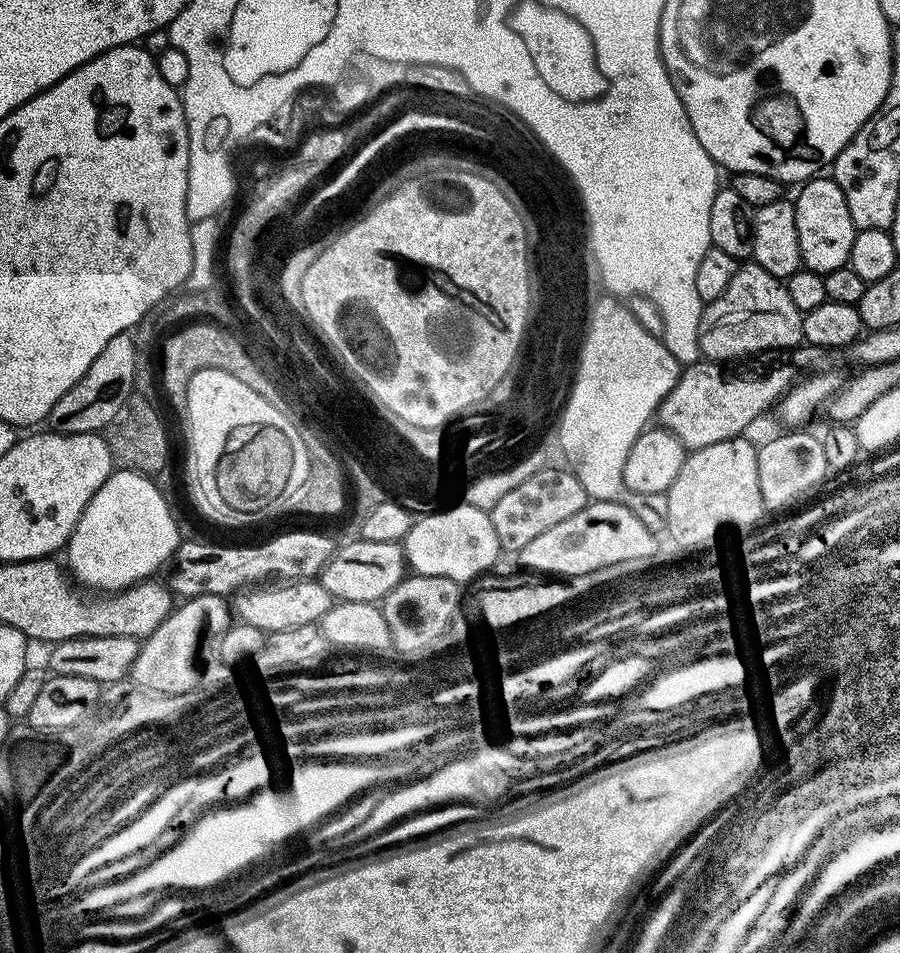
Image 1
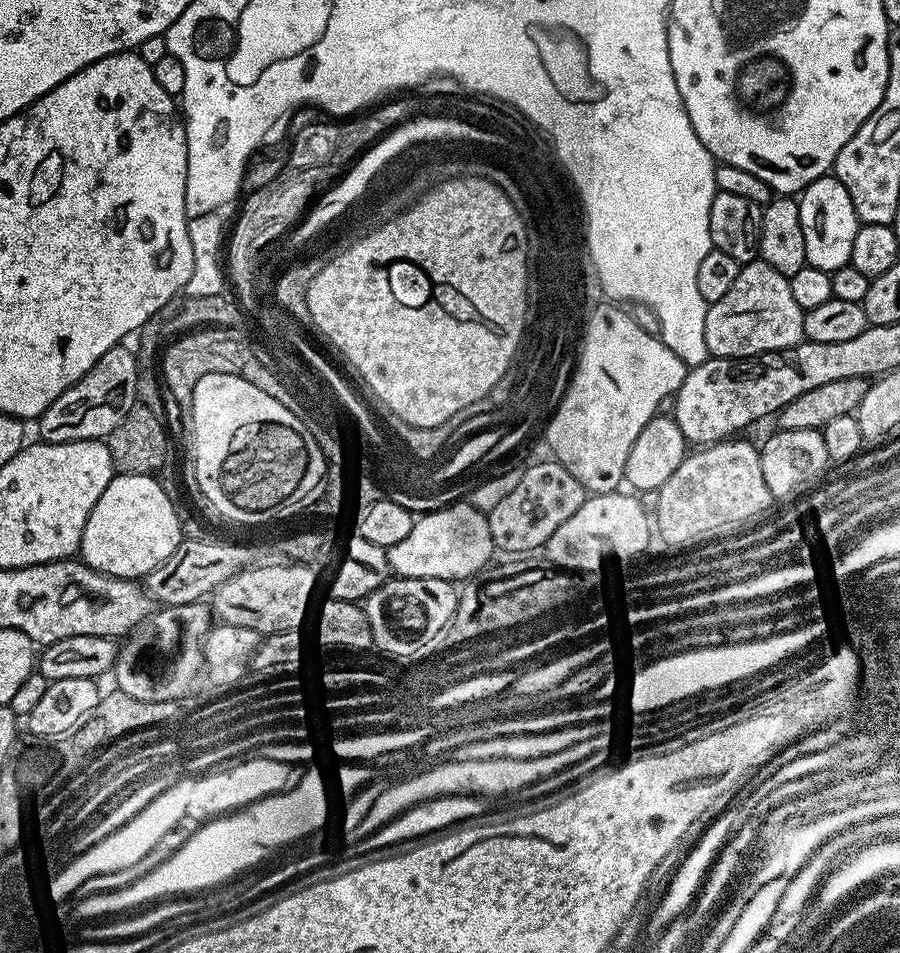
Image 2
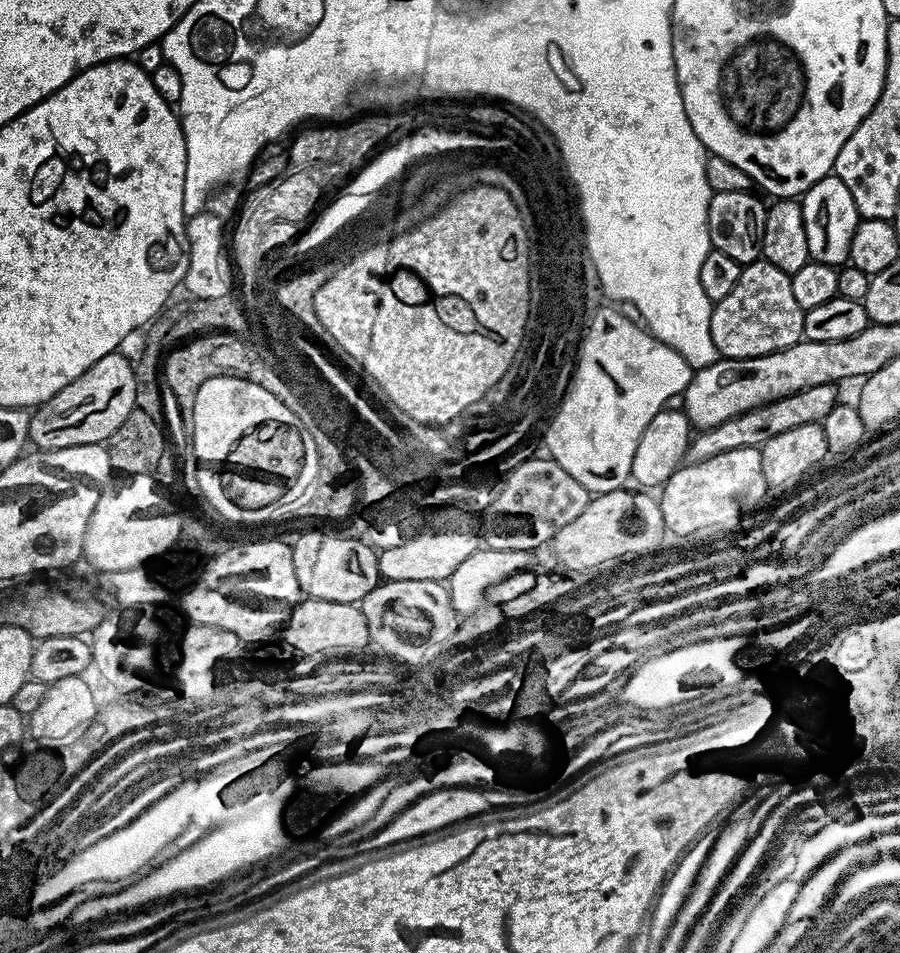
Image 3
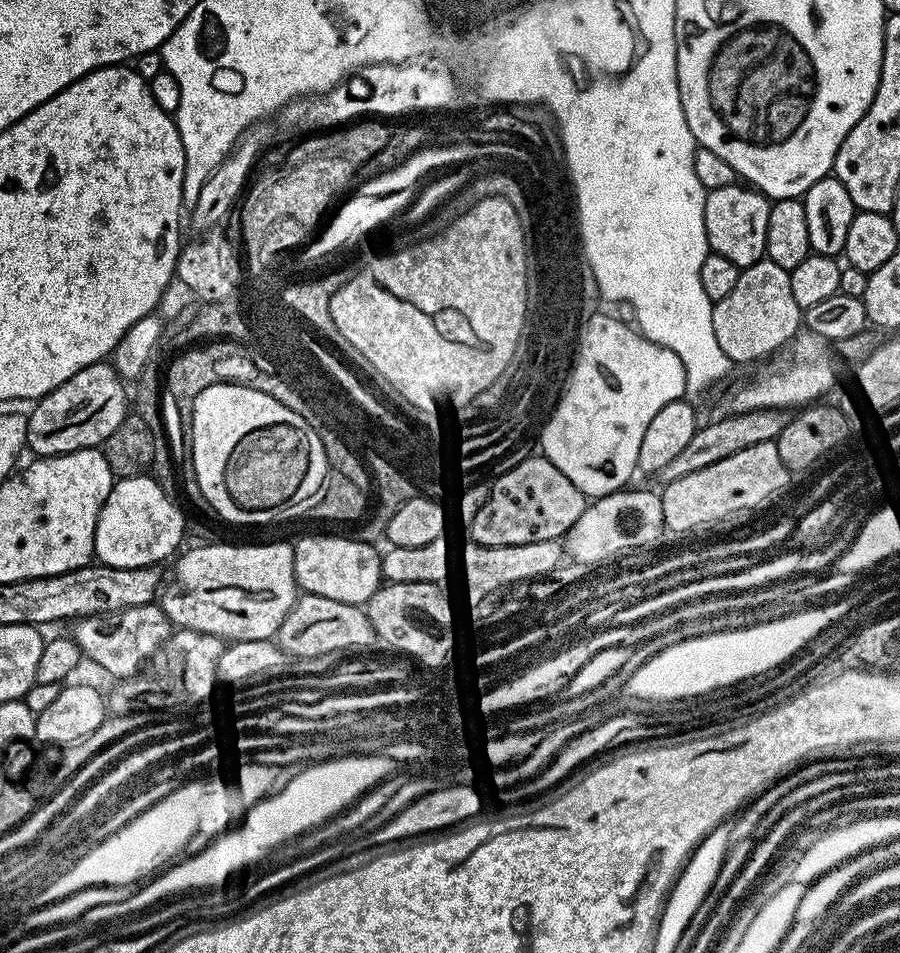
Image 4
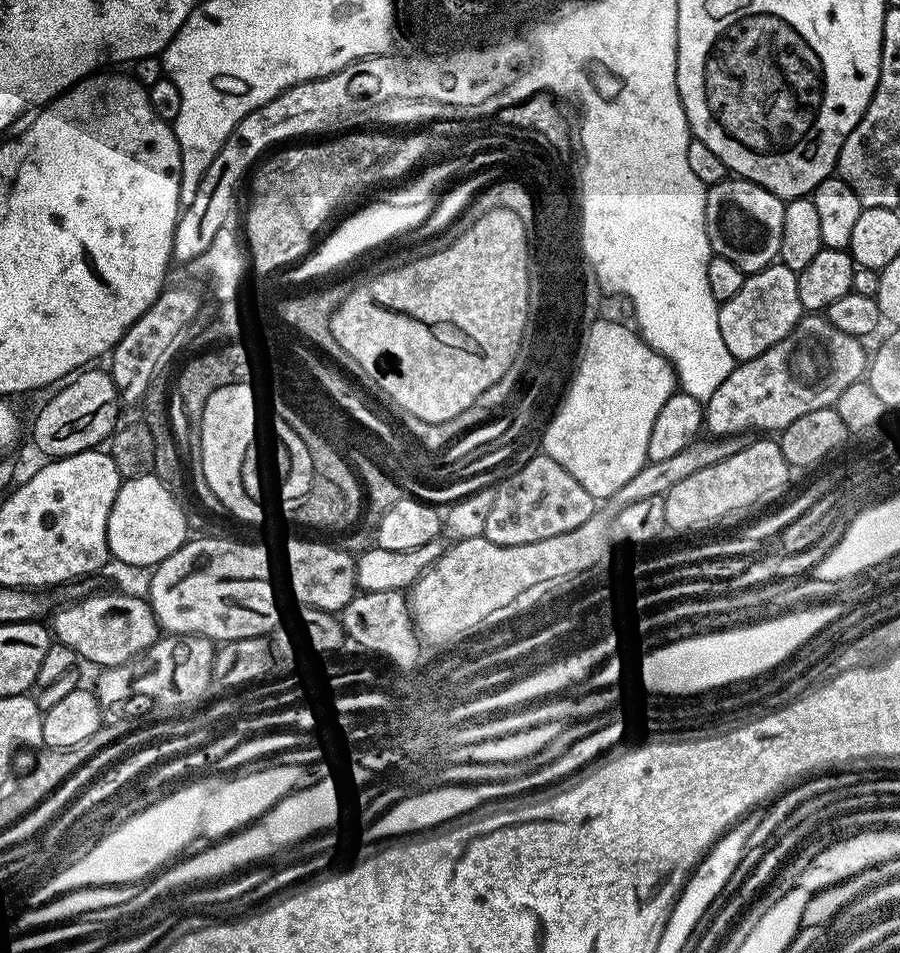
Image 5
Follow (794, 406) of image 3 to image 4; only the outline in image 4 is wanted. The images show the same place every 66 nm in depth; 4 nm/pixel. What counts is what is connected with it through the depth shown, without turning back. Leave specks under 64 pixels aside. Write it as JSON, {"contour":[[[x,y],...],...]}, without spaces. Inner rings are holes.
{"contour":[[[774,408],[735,412],[721,417],[721,420],[716,420],[713,424],[701,423],[697,427],[694,438],[690,438],[690,443],[666,466],[662,466],[662,470],[655,472],[654,480],[657,480],[657,485],[663,486],[678,478],[686,478],[686,474],[694,474],[694,470],[714,466],[714,462],[722,462],[722,458],[730,458],[730,454],[738,454],[738,450],[758,446],[758,442],[774,442],[778,434],[782,434],[786,423],[785,413]]]}

